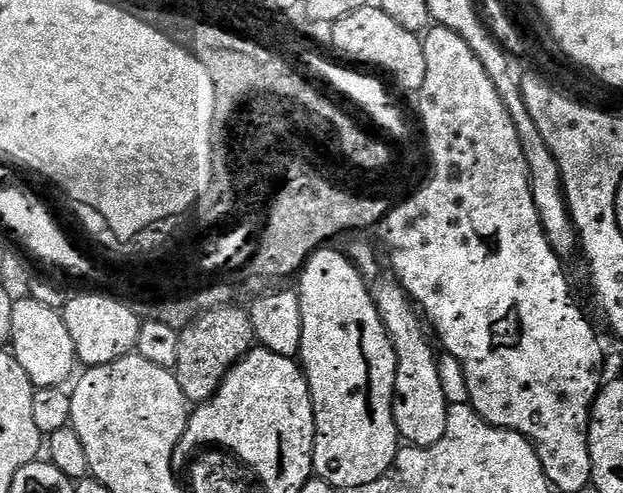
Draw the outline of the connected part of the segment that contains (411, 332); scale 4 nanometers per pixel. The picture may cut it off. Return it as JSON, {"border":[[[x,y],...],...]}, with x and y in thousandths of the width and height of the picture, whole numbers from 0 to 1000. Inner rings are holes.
{"border":[[[624,566],[620,578],[597,588],[599,613],[631,690],[631,708],[637,716],[637,759],[631,795],[631,848],[645,897],[673,907],[692,907],[714,886],[721,822],[708,783],[708,763],[701,742],[703,718],[695,718],[697,694],[685,673],[684,653],[671,633],[648,586],[636,568]],[[682,667],[684,675],[682,677]],[[689,684],[690,692],[689,694]]]}

